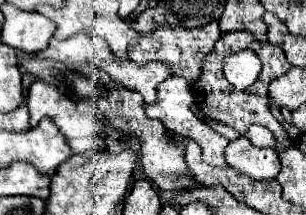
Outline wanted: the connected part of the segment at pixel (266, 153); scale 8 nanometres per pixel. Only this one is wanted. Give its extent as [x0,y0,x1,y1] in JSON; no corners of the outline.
[225,138,279,180]

